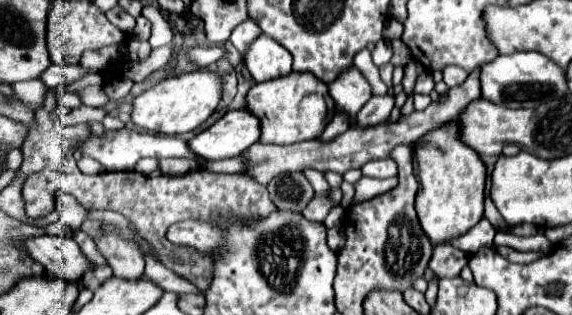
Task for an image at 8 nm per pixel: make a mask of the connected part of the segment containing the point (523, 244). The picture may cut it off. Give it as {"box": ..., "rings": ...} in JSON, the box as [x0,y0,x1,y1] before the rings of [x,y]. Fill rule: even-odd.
{"box":[495,233,551,253],"rings":[[[497,233],[495,245],[507,245],[517,251],[541,251],[541,253],[551,251],[551,241],[543,233],[533,235],[533,237],[515,237],[509,233]]]}

